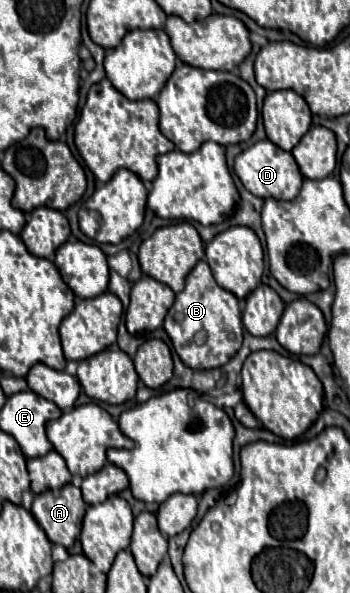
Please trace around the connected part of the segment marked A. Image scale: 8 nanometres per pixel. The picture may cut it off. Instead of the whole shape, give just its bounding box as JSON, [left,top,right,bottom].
[31,484,85,548]

